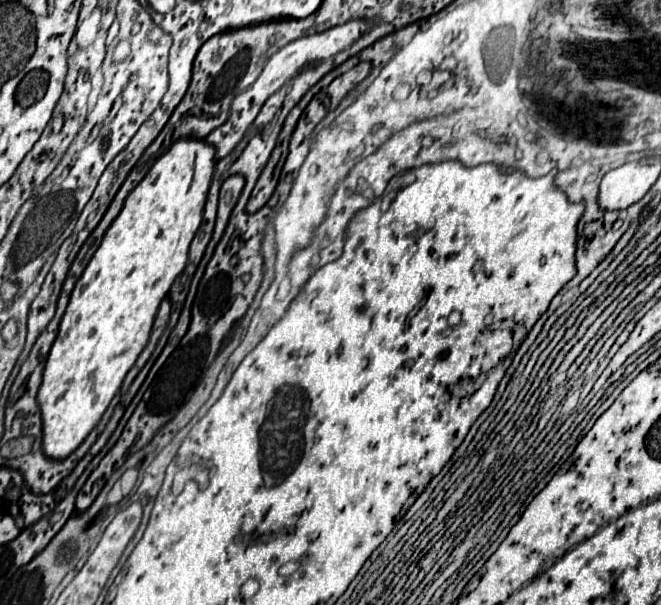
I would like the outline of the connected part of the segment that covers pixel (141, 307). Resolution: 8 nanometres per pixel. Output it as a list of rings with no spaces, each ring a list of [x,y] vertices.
[[[178,140],[156,160],[144,180],[128,194],[118,218],[110,224],[102,244],[88,262],[84,274],[76,282],[70,304],[60,322],[58,338],[46,360],[44,380],[38,390],[38,404],[44,424],[44,452],[50,458],[66,458],[96,426],[114,394],[120,390],[126,372],[134,366],[152,330],[154,316],[162,298],[168,294],[176,276],[184,270],[190,242],[202,222],[206,194],[214,174],[214,146],[206,140]]]

